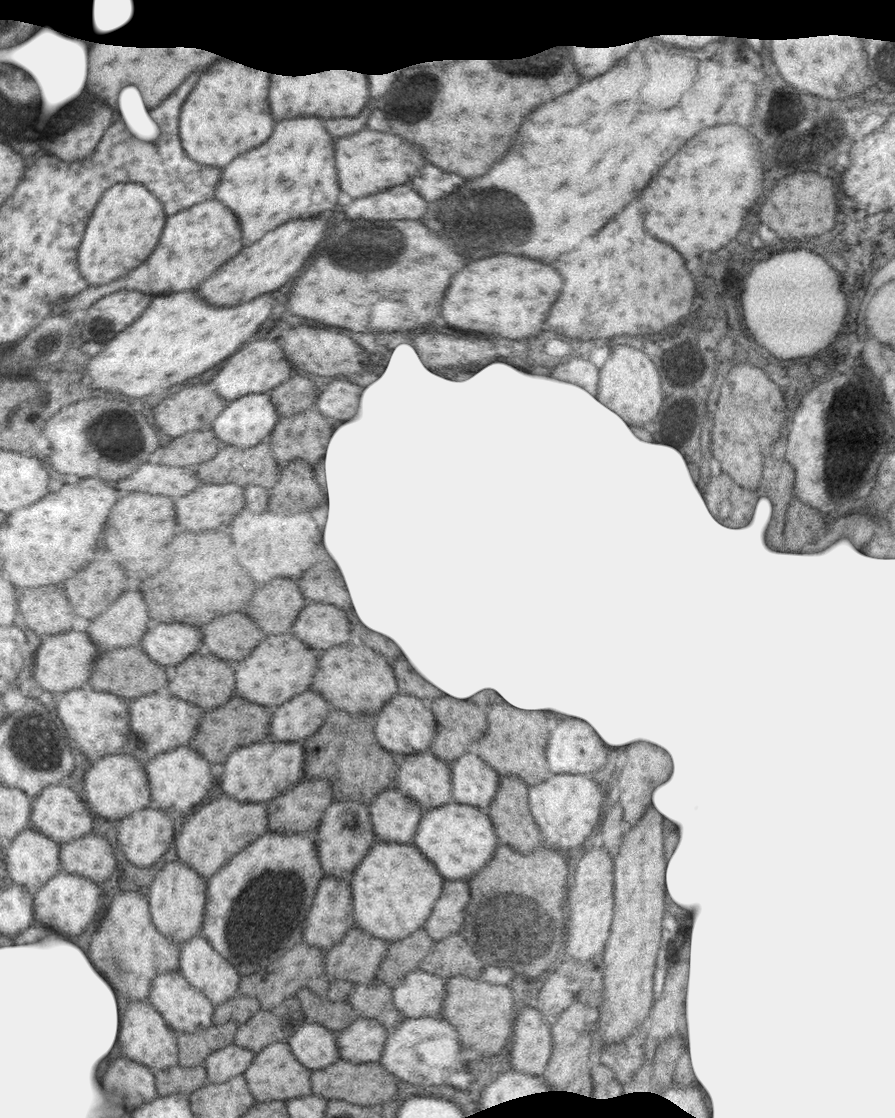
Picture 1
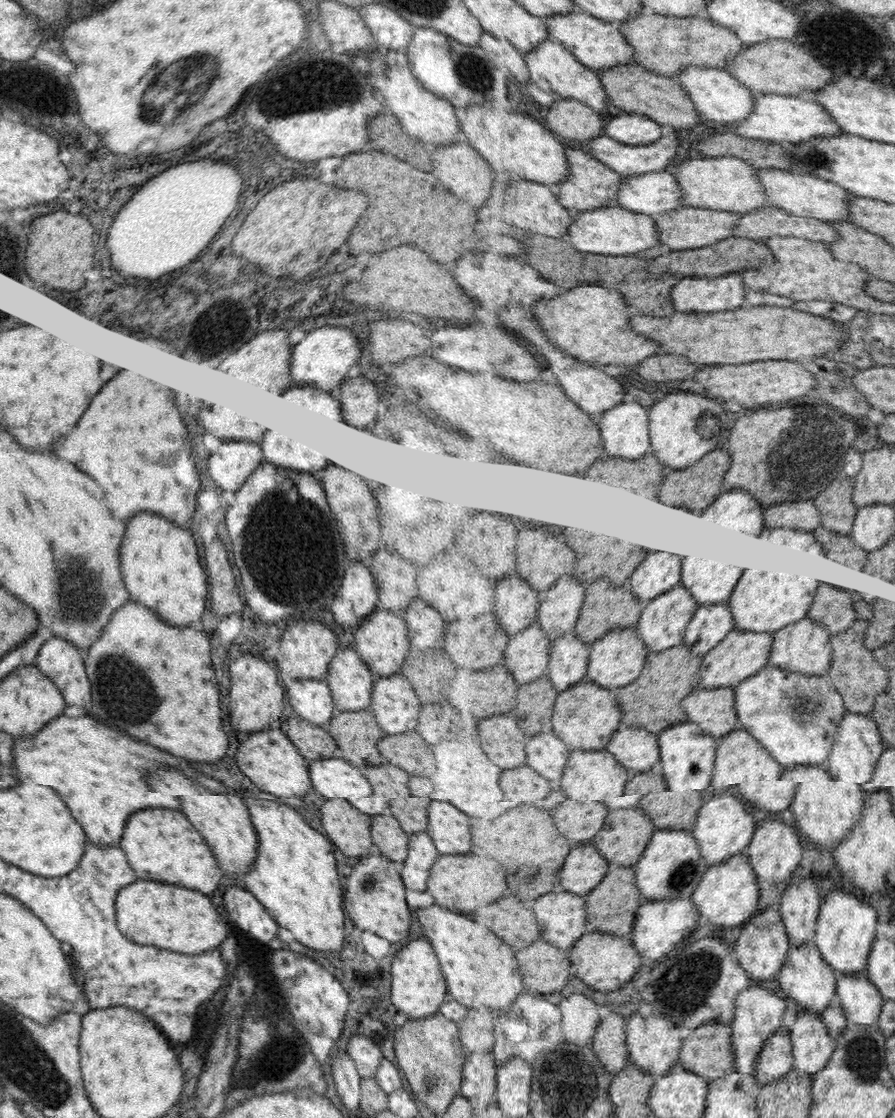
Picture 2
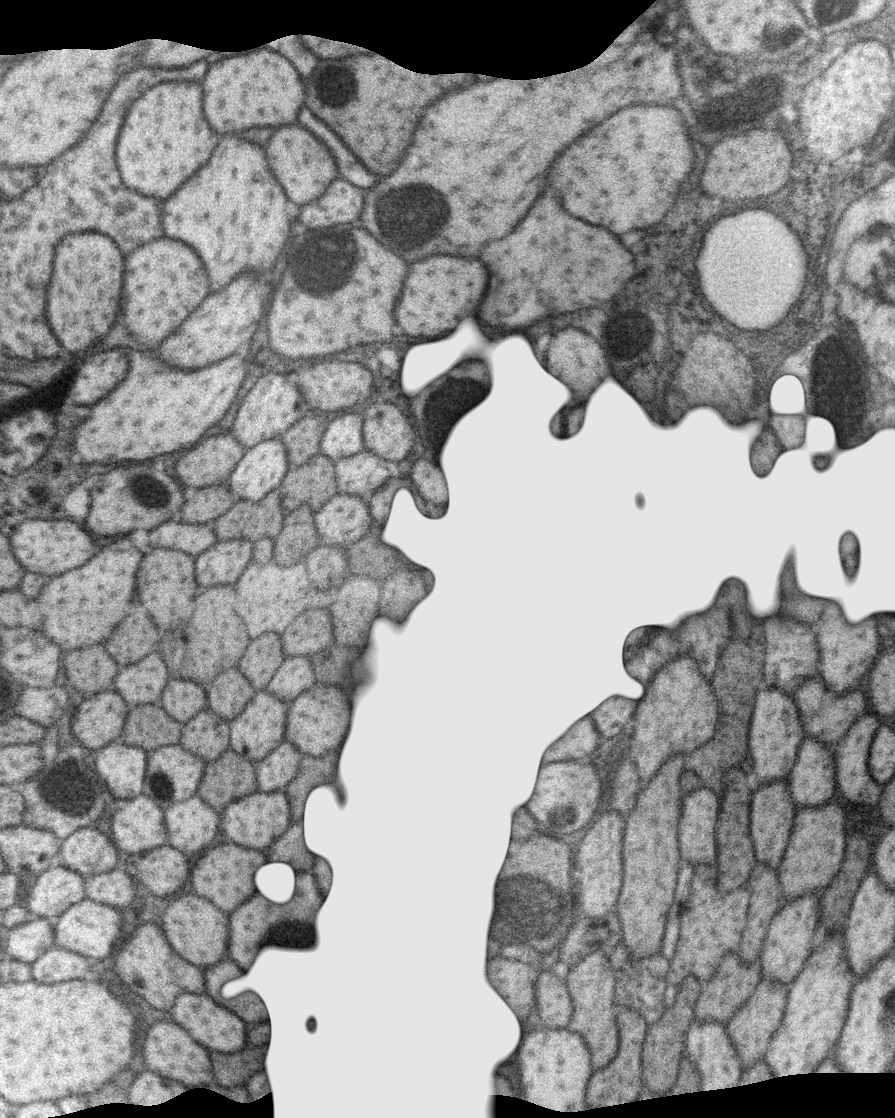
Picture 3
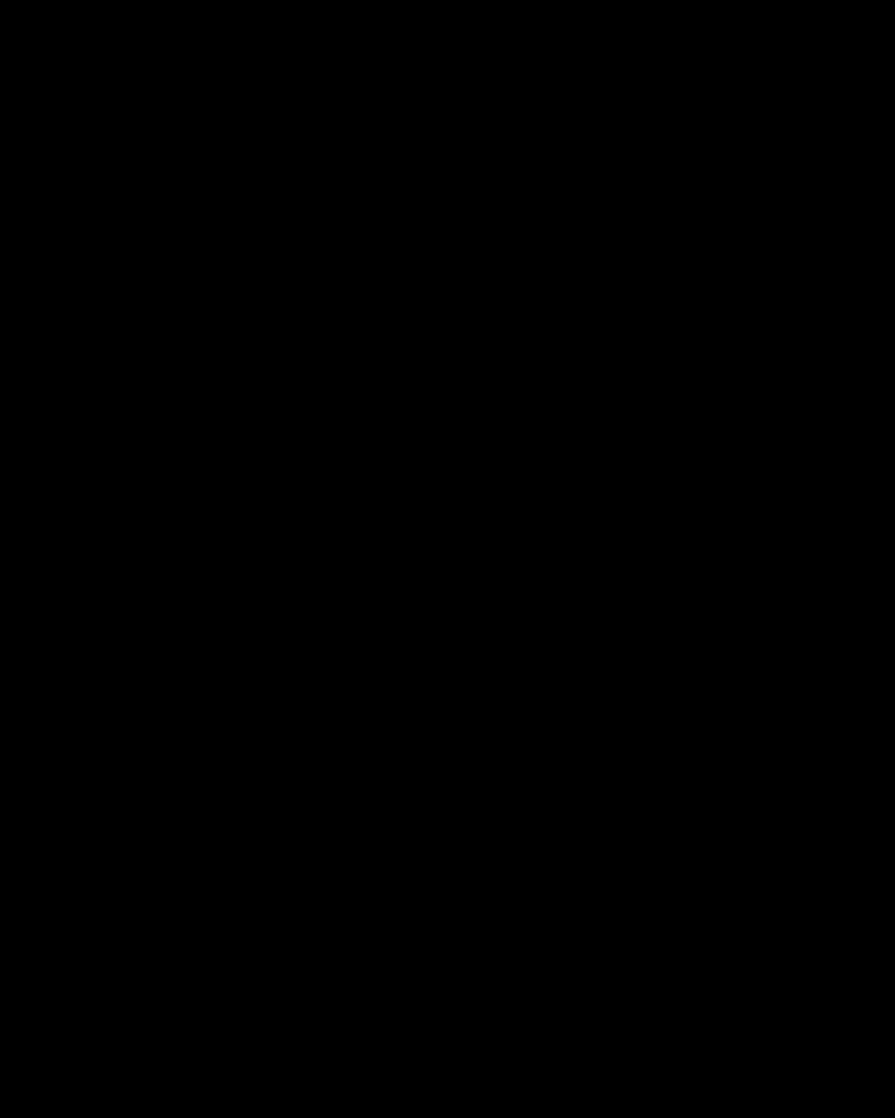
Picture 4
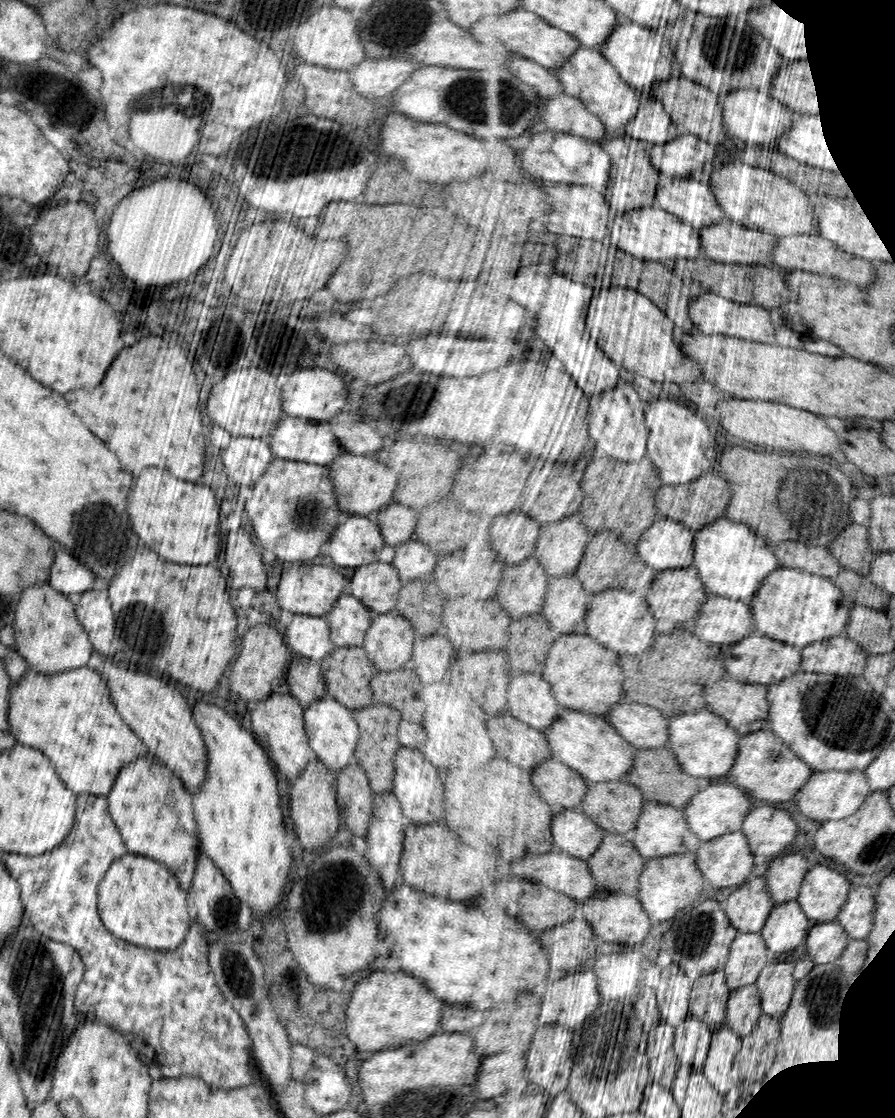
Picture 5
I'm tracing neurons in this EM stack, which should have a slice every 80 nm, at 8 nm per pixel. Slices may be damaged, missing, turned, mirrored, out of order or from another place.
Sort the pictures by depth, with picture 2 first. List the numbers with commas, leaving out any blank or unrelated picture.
2, 3, 1, 5

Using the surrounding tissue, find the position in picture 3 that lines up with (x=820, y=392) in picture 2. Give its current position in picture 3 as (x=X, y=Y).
(x=585, y=919)

